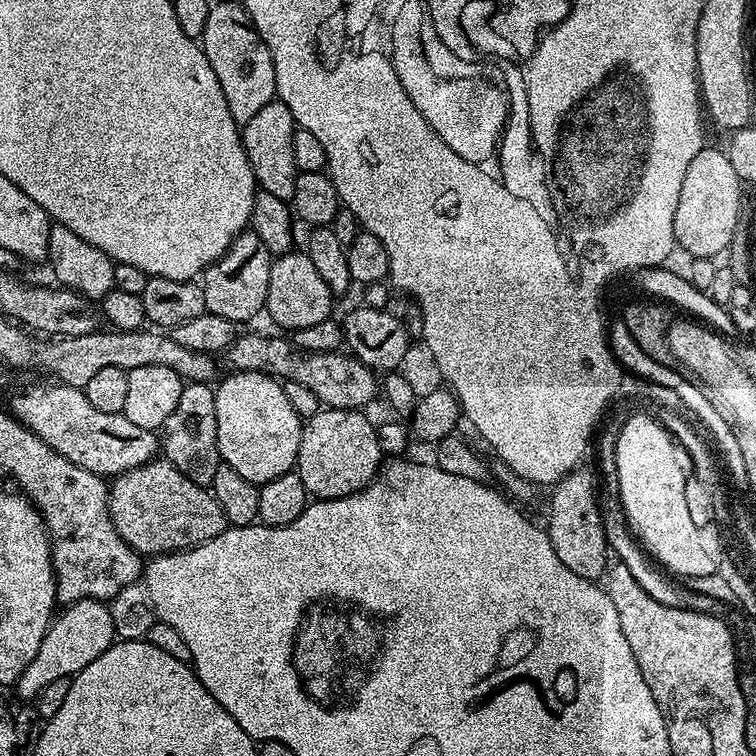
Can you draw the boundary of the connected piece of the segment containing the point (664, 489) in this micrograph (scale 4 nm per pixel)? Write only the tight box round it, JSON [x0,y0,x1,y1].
[616,416,716,577]

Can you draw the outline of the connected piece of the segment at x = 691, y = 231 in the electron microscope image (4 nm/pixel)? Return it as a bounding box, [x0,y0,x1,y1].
[674,146,740,258]

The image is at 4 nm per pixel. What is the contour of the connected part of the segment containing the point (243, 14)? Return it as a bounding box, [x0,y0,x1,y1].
[202,3,277,126]

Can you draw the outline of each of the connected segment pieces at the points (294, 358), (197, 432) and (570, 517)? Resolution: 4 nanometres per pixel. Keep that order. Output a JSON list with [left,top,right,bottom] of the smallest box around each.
[[224,334,380,409],[162,383,222,486],[546,470,610,581]]

